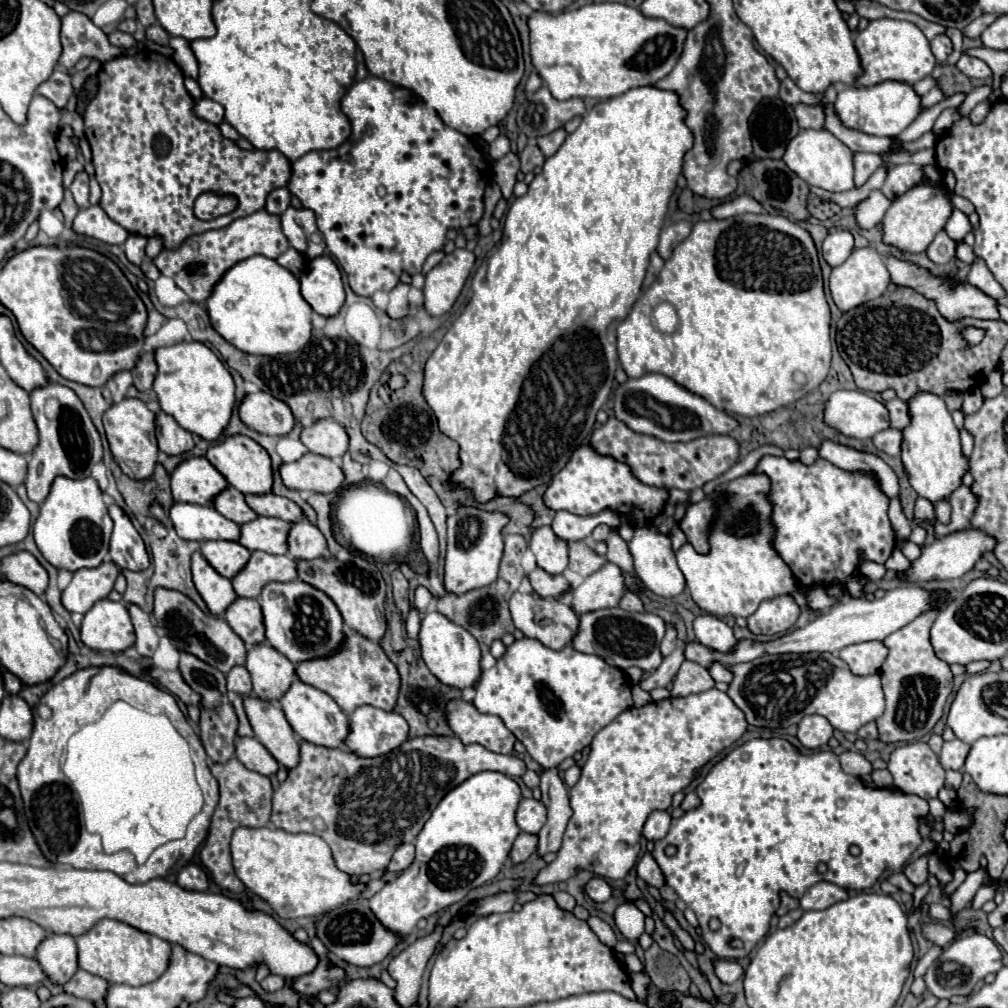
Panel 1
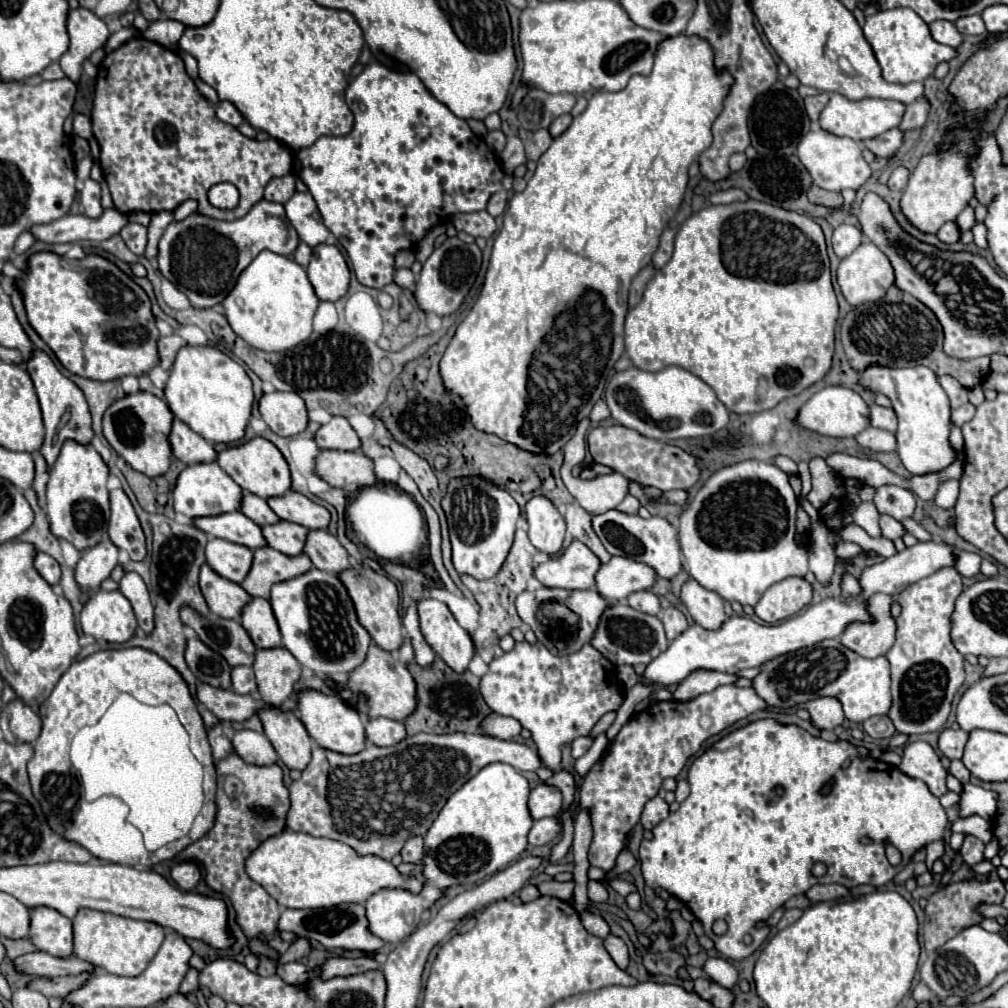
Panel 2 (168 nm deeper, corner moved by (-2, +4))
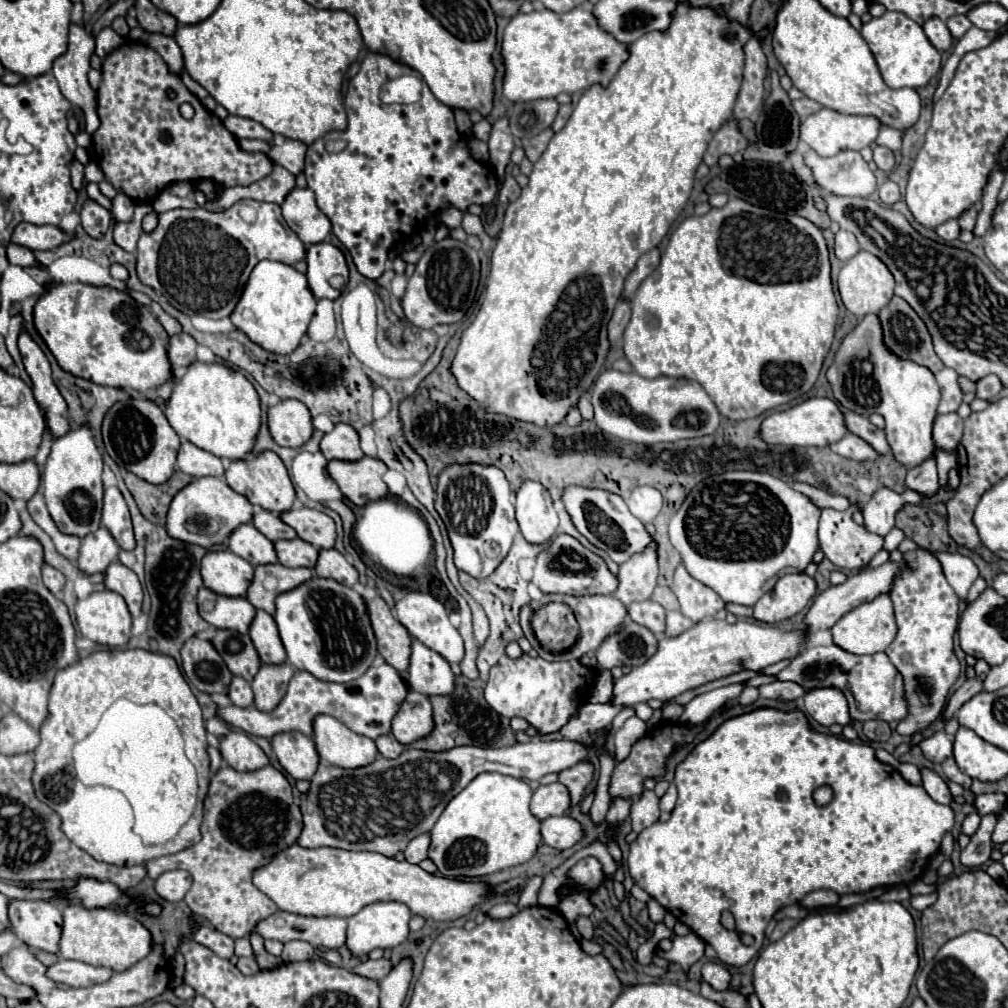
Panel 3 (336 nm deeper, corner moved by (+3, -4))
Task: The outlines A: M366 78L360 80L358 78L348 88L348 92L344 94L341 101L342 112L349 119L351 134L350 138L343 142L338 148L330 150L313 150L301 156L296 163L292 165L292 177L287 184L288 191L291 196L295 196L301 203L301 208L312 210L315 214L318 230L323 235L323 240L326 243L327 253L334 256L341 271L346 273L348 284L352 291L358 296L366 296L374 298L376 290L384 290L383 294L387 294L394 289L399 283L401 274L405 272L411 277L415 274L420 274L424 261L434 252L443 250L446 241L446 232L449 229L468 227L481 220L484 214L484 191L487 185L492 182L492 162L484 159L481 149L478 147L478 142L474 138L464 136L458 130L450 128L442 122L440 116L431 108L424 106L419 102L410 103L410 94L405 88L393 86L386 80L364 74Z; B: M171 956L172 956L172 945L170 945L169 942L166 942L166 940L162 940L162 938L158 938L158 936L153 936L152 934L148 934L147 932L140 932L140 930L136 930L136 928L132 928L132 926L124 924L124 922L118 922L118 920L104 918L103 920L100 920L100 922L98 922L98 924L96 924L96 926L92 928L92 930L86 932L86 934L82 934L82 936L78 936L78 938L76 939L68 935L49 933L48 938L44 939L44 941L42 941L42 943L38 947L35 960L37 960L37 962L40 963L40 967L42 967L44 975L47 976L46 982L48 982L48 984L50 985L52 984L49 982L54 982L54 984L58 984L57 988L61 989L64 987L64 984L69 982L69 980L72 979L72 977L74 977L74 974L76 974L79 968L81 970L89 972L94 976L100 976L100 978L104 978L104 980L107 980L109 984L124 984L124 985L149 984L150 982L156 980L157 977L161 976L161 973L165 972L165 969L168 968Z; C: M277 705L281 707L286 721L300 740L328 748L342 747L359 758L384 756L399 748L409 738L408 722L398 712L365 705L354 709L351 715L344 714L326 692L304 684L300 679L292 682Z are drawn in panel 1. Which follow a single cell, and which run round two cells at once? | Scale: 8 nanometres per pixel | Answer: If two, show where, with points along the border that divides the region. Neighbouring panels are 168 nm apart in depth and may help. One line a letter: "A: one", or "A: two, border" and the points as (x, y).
A: one
B: two, border (75, 939), (77, 965), (79, 967)
C: two, border (347, 715), (348, 730), (344, 736), (342, 746)

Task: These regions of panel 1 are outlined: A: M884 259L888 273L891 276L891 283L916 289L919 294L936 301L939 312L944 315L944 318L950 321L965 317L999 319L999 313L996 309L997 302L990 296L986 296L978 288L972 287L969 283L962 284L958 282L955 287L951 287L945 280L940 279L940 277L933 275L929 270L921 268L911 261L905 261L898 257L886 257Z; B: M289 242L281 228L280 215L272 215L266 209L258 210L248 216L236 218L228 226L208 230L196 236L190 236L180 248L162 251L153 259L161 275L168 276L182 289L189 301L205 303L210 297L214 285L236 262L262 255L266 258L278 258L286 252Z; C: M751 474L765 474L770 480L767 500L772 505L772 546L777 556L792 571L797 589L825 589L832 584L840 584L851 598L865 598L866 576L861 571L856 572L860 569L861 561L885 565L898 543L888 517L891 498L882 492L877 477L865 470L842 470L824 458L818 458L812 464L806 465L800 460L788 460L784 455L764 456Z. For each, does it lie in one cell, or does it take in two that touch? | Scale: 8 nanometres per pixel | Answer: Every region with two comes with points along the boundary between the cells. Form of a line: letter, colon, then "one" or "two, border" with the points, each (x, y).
A: one
B: one
C: one

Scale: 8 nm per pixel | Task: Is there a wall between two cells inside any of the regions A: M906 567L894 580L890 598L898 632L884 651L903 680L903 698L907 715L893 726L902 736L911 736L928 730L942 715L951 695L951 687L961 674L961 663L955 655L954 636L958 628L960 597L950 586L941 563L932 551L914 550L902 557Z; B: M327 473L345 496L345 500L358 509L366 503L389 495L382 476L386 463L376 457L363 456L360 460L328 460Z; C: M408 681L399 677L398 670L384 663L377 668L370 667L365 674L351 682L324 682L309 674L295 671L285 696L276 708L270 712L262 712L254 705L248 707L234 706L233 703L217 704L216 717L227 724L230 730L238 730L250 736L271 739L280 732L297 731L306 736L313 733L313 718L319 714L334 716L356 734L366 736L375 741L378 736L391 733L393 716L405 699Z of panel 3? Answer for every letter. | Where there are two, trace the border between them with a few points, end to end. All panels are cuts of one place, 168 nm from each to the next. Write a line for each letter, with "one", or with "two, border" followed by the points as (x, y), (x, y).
A: one
B: one
C: one

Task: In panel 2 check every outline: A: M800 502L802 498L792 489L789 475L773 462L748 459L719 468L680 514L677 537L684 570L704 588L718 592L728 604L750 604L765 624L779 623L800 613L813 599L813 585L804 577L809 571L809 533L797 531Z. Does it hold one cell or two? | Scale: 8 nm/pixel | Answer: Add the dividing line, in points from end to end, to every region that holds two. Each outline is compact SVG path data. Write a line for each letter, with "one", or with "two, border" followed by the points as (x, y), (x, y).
A: two, border (803, 577), (790, 575), (774, 583), (753, 607)

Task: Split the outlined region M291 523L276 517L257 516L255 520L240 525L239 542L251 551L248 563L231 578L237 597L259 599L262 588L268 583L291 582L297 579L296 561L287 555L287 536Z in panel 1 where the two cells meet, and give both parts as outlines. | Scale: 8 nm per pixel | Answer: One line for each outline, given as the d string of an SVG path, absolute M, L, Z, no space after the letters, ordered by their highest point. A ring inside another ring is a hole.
M257 516L255 520L240 525L239 542L249 551L287 555L287 536L291 523L276 517Z
M255 550L251 552L248 563L231 578L232 586L237 597L259 599L262 588L268 583L291 582L297 579L296 561L289 555L274 555Z

